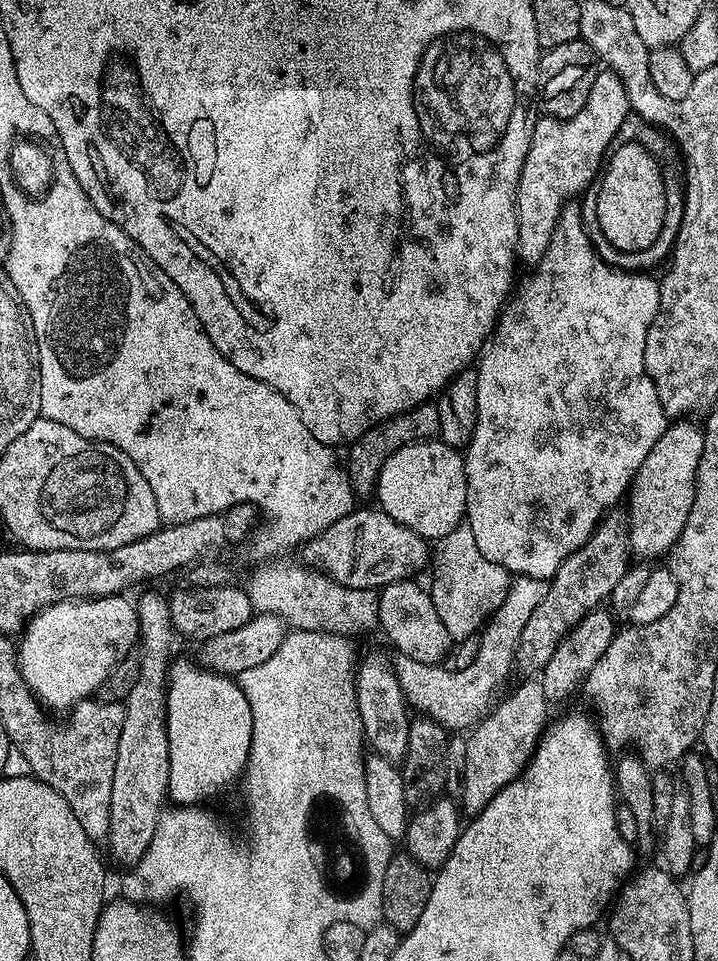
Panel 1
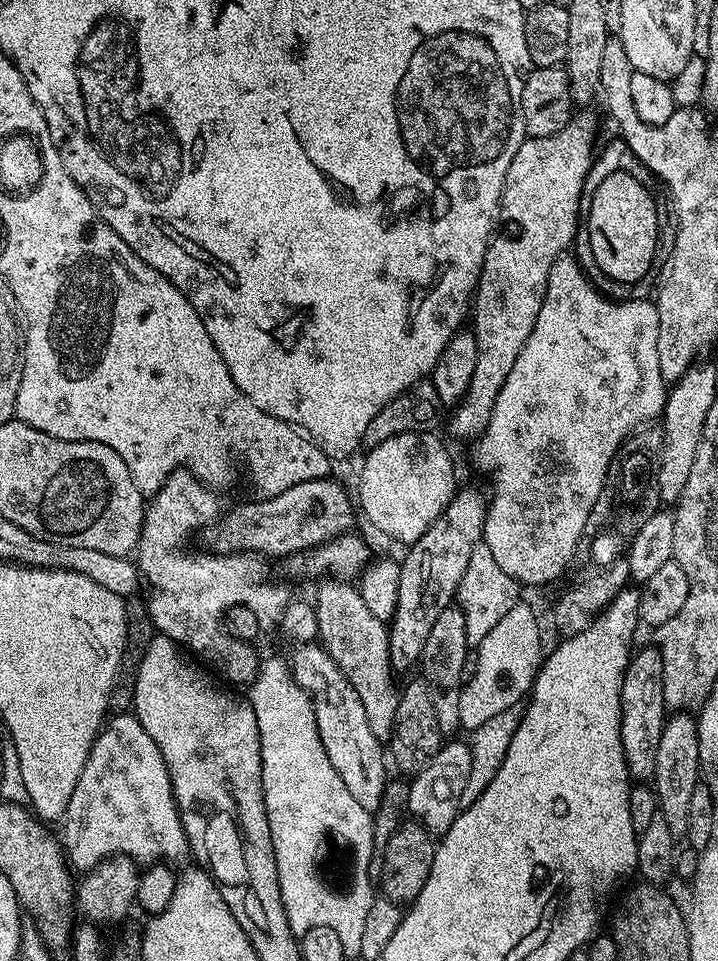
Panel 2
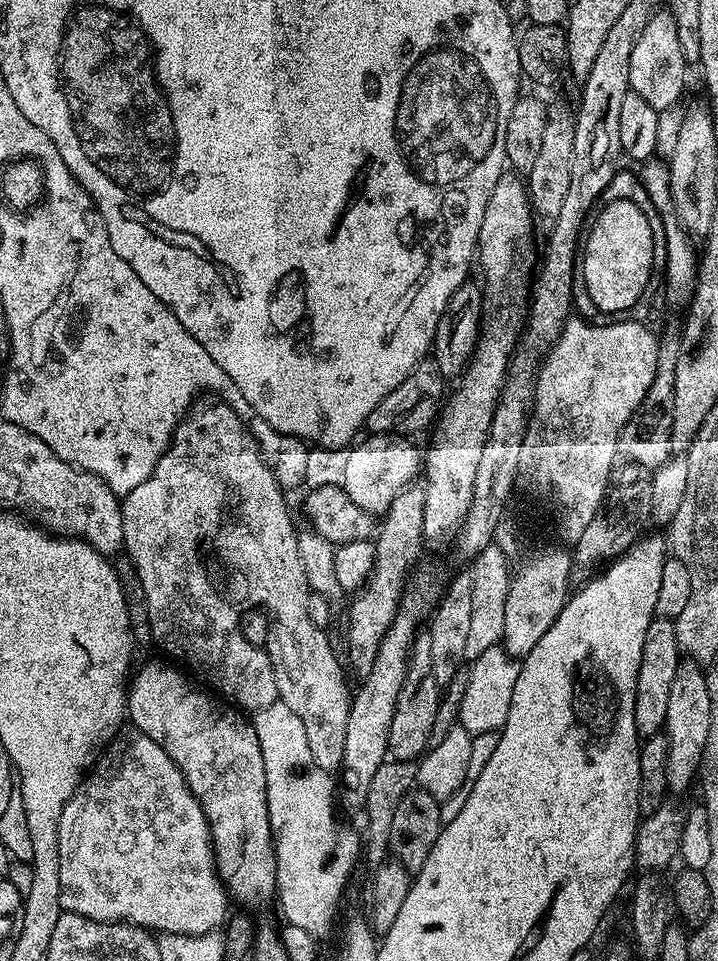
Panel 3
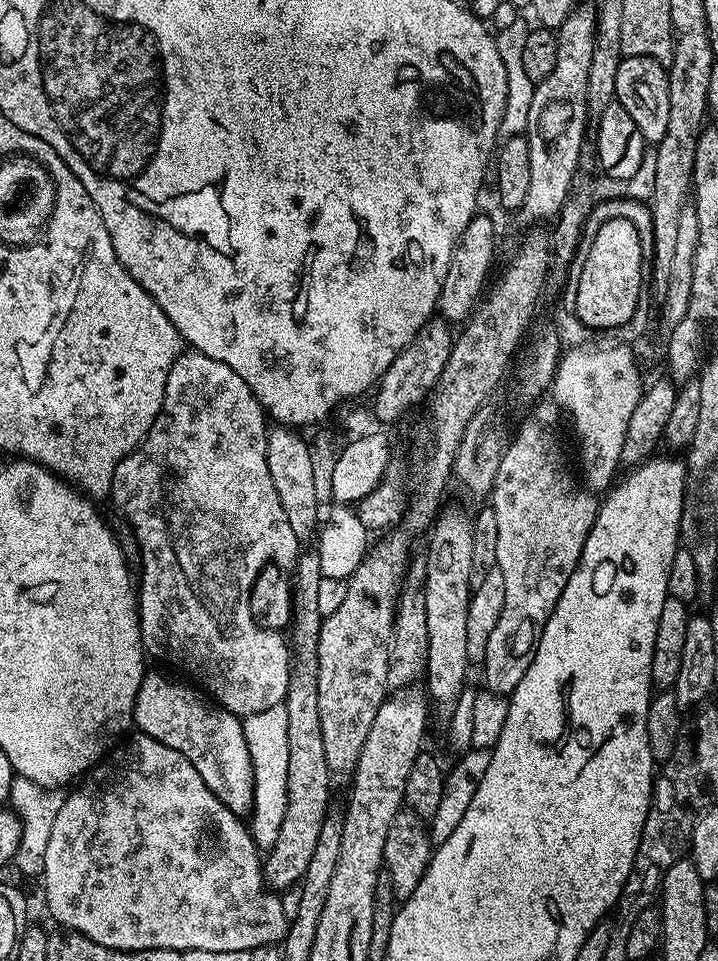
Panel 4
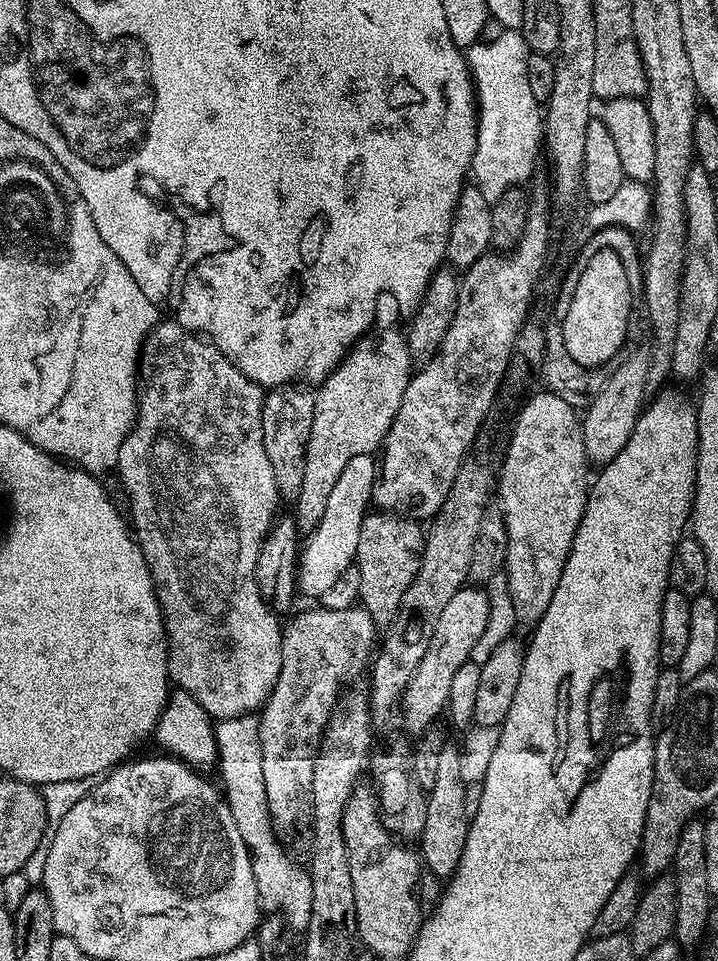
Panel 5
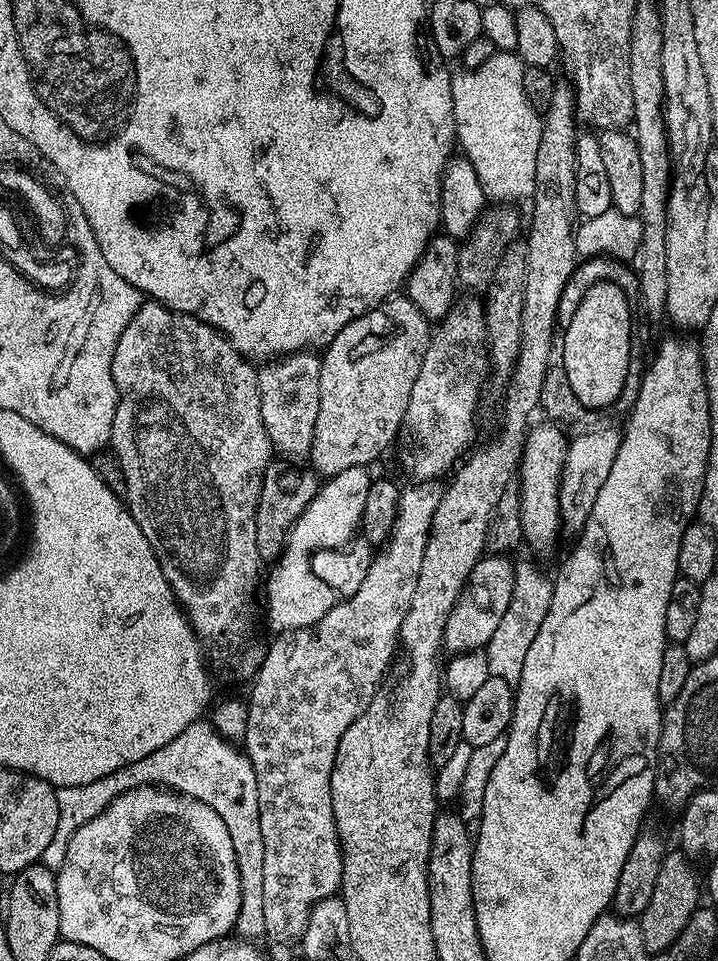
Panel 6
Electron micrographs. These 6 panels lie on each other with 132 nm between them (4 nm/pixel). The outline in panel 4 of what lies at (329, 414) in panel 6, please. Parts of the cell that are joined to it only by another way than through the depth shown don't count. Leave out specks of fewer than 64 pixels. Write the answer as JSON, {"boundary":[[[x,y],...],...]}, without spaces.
{"boundary":[[[315,550],[301,551],[294,565],[294,587],[292,590],[292,622],[290,625],[291,668],[287,699],[283,706],[286,710],[286,744],[290,758],[286,762],[286,814],[282,819],[281,830],[274,846],[266,852],[262,864],[262,879],[269,889],[281,890],[303,880],[306,866],[310,866],[310,857],[314,846],[318,846],[318,834],[322,834],[324,821],[329,819],[328,798],[332,794],[334,777],[326,766],[326,750],[322,747],[322,722],[318,714],[318,634],[322,630],[324,616],[318,614],[318,582],[322,576],[322,562]]]}

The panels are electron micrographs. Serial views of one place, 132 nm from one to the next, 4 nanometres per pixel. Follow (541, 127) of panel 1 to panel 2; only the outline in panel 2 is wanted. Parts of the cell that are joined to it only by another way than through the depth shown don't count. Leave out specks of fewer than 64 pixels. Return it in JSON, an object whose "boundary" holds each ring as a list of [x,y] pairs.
{"boundary":[[[588,110],[581,111],[584,112],[581,116],[579,114],[573,115],[568,121],[568,125],[555,132],[552,136],[547,136],[546,138],[530,136],[525,138],[518,146],[518,154],[514,154],[513,160],[510,161],[510,170],[506,170],[506,182],[502,186],[502,194],[500,195],[500,211],[503,219],[508,219],[516,227],[516,233],[513,236],[497,235],[488,241],[488,249],[484,255],[482,270],[480,271],[480,282],[474,293],[474,303],[470,308],[470,324],[472,320],[470,333],[477,342],[477,362],[475,363],[474,376],[470,380],[469,389],[466,390],[463,400],[451,409],[450,414],[452,414],[452,417],[448,420],[448,432],[456,440],[469,440],[469,442],[472,442],[486,430],[490,420],[490,410],[494,408],[494,398],[498,398],[498,390],[502,388],[502,382],[506,380],[506,374],[510,374],[510,366],[514,366],[514,358],[518,358],[522,346],[526,346],[526,338],[530,338],[530,330],[534,330],[534,322],[538,322],[538,310],[542,310],[542,298],[546,298],[546,282],[550,278],[550,266],[554,266],[554,262],[573,247],[576,238],[576,219],[580,209],[580,195],[584,189],[588,171],[592,168],[594,159],[592,147],[596,144],[596,120],[586,111]]]}

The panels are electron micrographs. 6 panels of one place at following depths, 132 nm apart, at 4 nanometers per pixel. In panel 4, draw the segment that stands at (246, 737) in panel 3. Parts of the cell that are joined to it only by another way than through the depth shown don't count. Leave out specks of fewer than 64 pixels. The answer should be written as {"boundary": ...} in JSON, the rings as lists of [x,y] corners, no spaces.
{"boundary":[[[149,671],[138,690],[132,718],[135,727],[143,735],[178,750],[194,770],[198,770],[202,782],[235,816],[247,817],[254,798],[254,770],[250,762],[250,750],[244,737],[244,722],[230,710],[206,698],[203,700],[192,688]]]}

